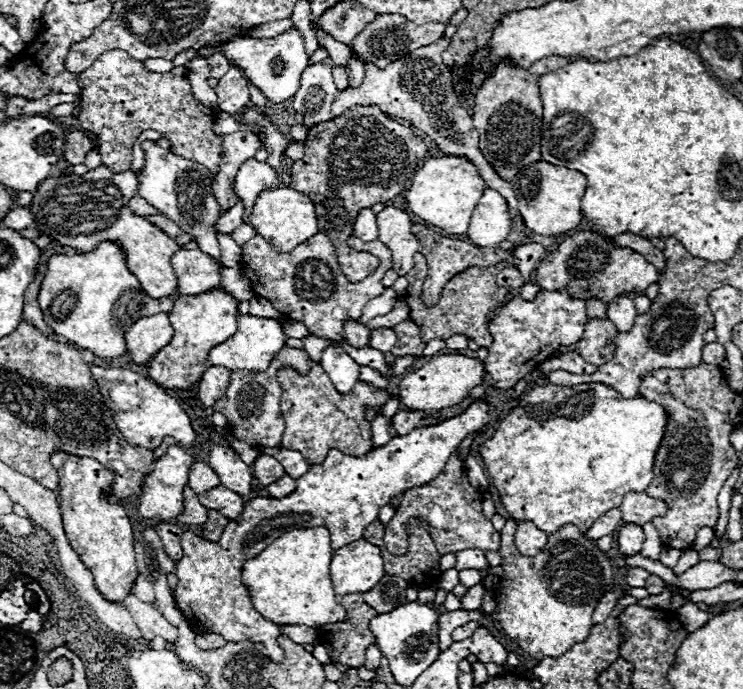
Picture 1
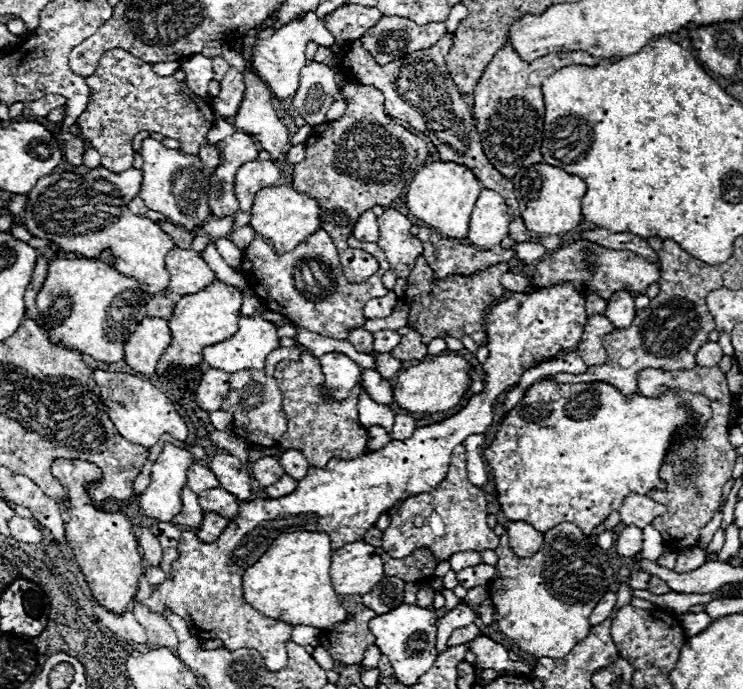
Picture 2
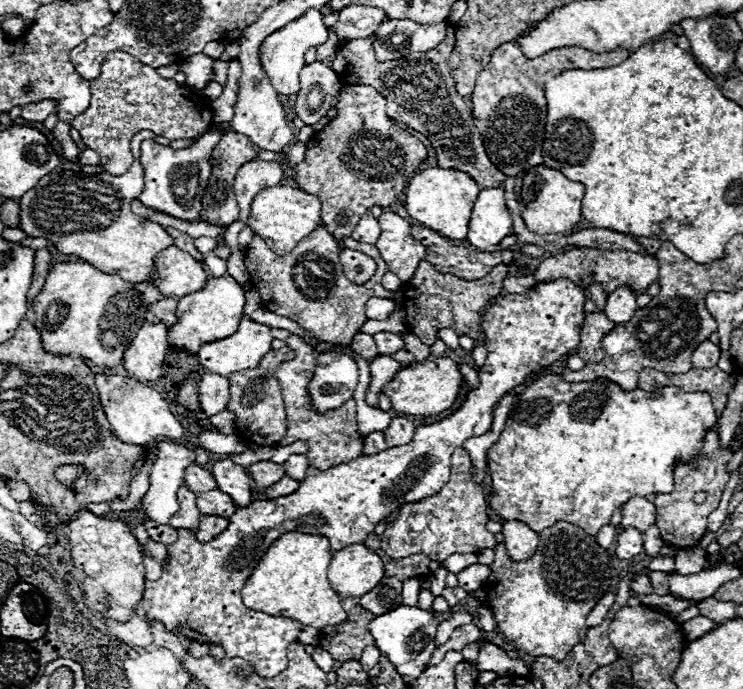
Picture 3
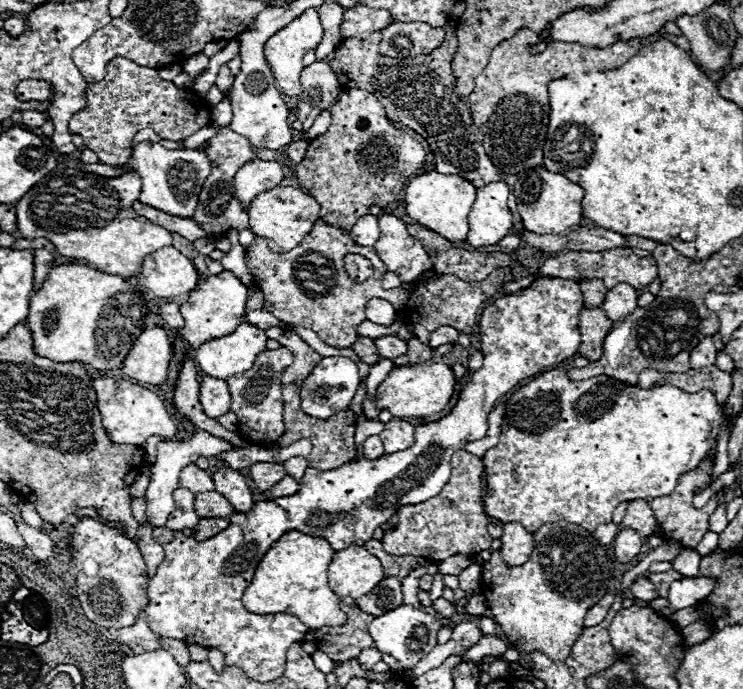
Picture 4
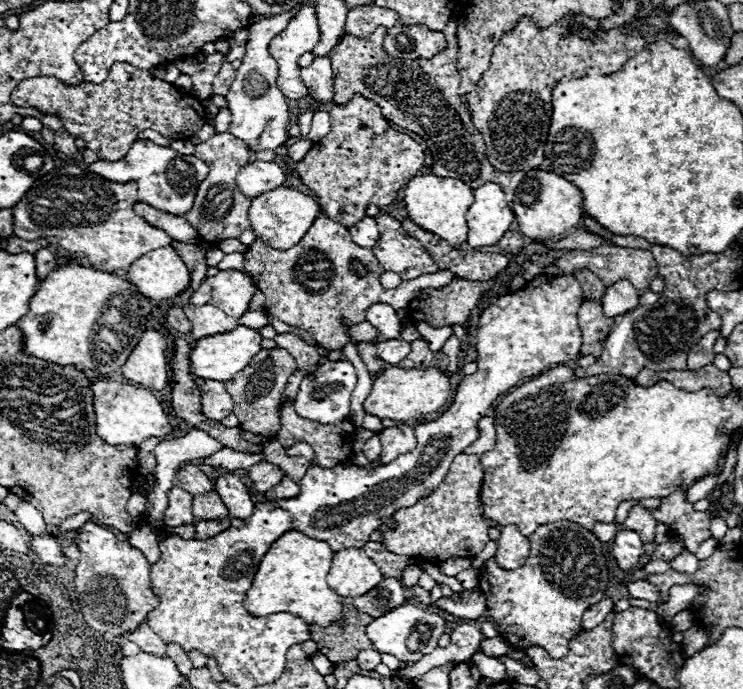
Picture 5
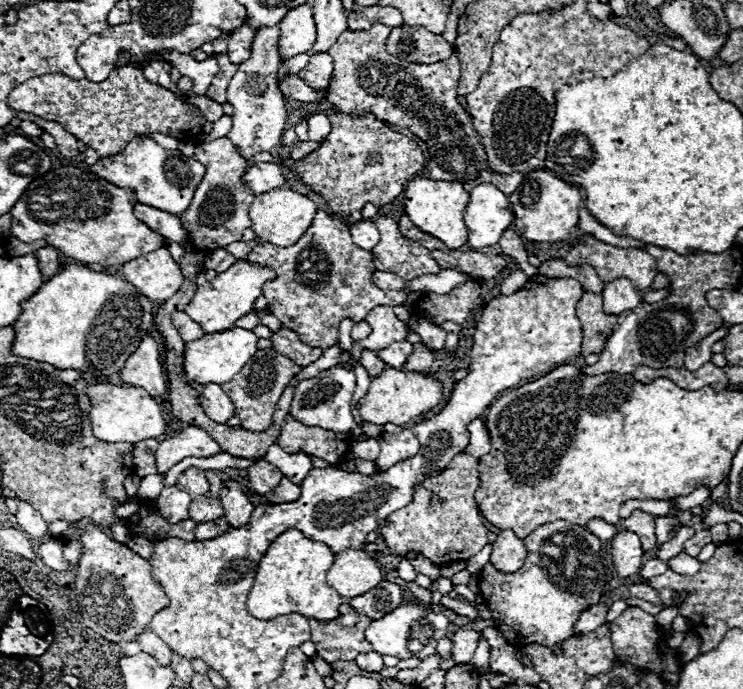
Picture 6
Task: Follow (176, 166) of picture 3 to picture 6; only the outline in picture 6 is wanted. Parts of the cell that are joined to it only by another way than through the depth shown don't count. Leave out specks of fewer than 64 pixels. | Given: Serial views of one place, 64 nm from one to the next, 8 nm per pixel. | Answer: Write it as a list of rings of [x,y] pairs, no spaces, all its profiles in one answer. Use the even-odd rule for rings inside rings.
[[[148,136],[132,138],[120,154],[100,158],[94,166],[90,166],[90,170],[110,184],[116,184],[118,188],[132,188],[140,204],[170,214],[180,214],[190,206],[194,190],[206,172],[206,168],[194,158],[184,158],[180,150],[166,150]]]

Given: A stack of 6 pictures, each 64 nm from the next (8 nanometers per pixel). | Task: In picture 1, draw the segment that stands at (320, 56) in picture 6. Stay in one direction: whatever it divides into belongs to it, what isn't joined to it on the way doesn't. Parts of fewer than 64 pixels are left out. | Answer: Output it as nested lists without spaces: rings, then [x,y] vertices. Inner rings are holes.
[[[318,62],[310,64],[300,78],[300,88],[292,98],[292,106],[304,116],[308,128],[330,120],[330,106],[336,100],[336,84],[332,80],[332,68]]]

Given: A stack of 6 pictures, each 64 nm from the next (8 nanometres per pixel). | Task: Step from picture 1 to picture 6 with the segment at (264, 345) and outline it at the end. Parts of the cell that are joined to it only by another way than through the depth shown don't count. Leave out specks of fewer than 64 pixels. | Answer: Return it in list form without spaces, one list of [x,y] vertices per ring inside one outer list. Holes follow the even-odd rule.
[[[230,328],[224,332],[206,334],[194,342],[186,342],[186,346],[184,346],[184,374],[188,376],[188,380],[198,382],[198,384],[230,382],[258,350],[256,340],[258,340],[258,336],[254,336],[254,332],[250,332],[250,330]]]

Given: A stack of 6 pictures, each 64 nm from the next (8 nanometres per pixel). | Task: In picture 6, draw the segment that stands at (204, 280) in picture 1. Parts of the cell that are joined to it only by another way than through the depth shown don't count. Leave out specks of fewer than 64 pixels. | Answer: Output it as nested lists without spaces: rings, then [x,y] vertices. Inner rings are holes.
[[[166,246],[134,258],[132,262],[120,264],[118,274],[132,282],[132,286],[136,286],[140,294],[156,302],[164,302],[172,294],[176,294],[184,280],[180,266],[172,260]]]

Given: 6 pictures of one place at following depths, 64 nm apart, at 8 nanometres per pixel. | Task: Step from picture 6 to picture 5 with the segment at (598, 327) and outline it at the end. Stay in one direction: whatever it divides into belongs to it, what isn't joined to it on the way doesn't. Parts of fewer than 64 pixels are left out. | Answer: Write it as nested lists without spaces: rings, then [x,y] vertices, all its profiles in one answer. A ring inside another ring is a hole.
[[[584,300],[578,308],[578,322],[582,328],[582,348],[580,354],[592,354],[592,356],[600,356],[602,352],[602,344],[614,324],[614,318],[604,316],[602,312],[602,304],[594,302],[594,300]]]

